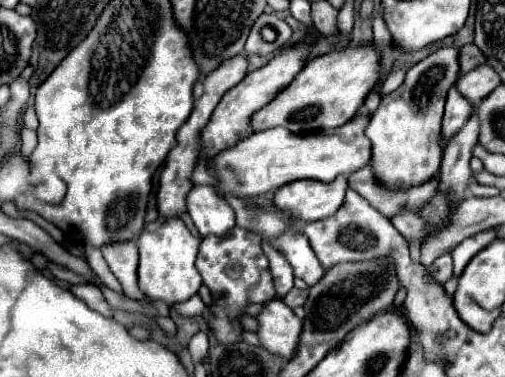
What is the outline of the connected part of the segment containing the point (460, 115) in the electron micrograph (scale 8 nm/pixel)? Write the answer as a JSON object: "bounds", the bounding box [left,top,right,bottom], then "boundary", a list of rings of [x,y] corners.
{"bounds":[442,84,472,146],"boundary":[[[454,84],[446,96],[446,110],[444,110],[444,122],[442,122],[442,146],[448,142],[448,136],[452,136],[452,132],[464,126],[464,120],[468,120],[470,114],[472,114],[472,104],[464,96],[460,96]]]}

